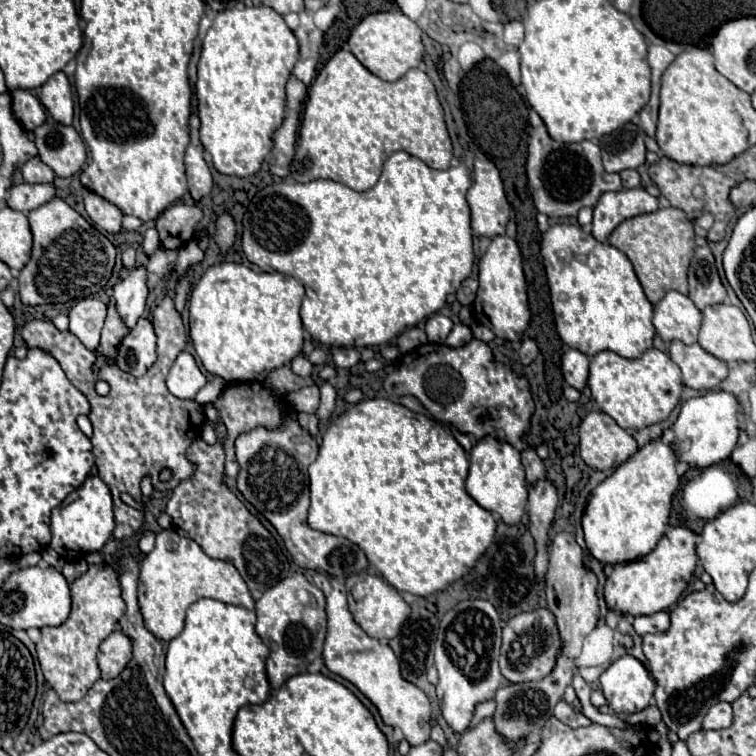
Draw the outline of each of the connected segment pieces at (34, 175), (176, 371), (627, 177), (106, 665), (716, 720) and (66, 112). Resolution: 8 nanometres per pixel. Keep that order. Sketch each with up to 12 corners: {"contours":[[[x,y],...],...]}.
{"contours":[[[39,155],[27,159],[21,173],[27,183],[53,183],[55,173]],[[183,351],[175,359],[167,387],[179,399],[193,399],[207,379]],[[635,169],[619,173],[625,189],[639,187],[639,173]],[[115,629],[99,647],[101,679],[117,677],[131,641]],[[731,703],[709,709],[703,729],[727,729],[733,723]],[[65,73],[39,89],[39,101],[61,125],[73,121],[73,95]]]}

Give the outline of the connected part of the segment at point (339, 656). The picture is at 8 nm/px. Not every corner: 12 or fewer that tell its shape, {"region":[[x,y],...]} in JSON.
{"region":[[345,587],[327,599],[327,669],[353,683],[409,745],[431,739],[431,703],[389,645],[347,609]]}

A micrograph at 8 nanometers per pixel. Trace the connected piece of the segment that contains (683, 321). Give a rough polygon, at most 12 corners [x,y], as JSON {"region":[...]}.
{"region":[[669,291],[653,313],[663,341],[691,345],[701,311],[687,295]]}

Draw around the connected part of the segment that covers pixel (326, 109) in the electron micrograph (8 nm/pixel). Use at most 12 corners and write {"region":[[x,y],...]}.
{"region":[[337,51],[309,85],[297,183],[377,183],[393,151],[453,145],[435,85]]}

